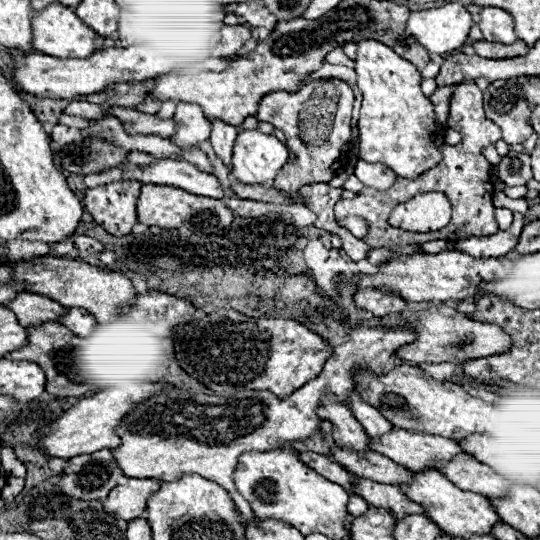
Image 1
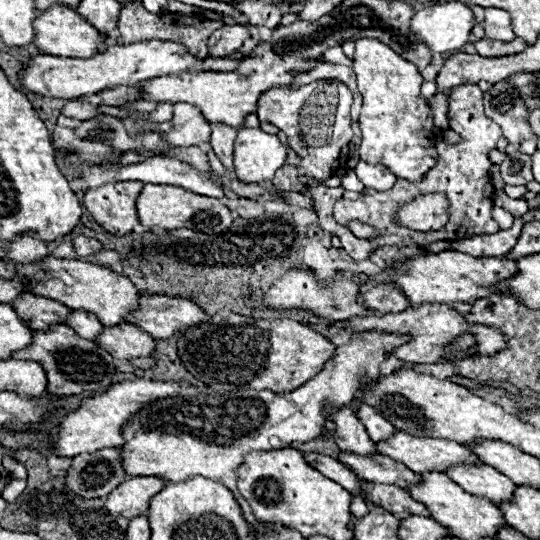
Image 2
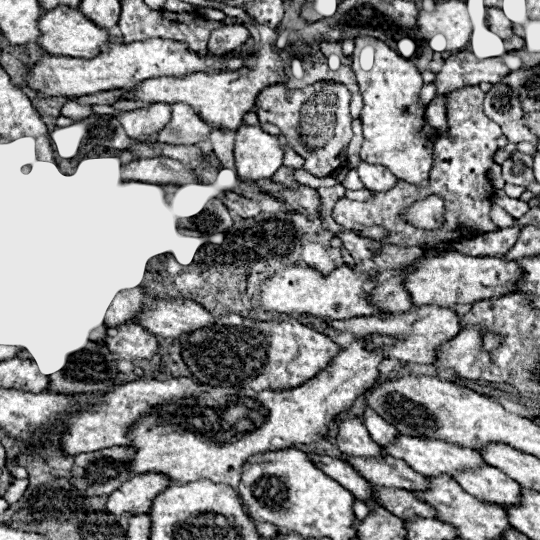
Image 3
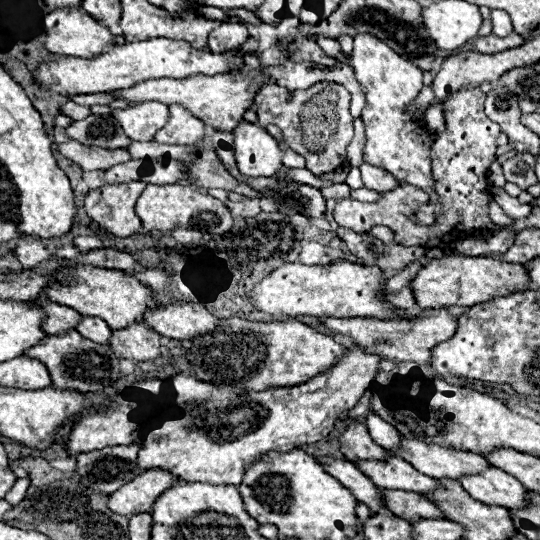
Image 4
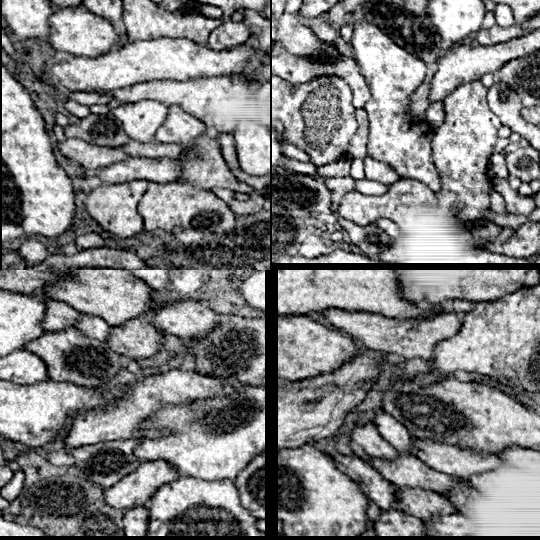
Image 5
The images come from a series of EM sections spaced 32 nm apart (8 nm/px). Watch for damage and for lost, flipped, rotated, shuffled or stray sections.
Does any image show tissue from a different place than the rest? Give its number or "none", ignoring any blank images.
none

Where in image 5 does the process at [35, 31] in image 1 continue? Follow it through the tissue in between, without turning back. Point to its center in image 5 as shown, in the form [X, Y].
[76, 30]

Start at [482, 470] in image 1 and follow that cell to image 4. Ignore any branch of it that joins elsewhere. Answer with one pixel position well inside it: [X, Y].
[494, 487]

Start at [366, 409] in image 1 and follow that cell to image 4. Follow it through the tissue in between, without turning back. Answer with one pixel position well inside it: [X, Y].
[382, 434]

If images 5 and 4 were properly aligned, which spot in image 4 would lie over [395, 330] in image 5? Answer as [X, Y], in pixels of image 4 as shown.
[388, 334]

